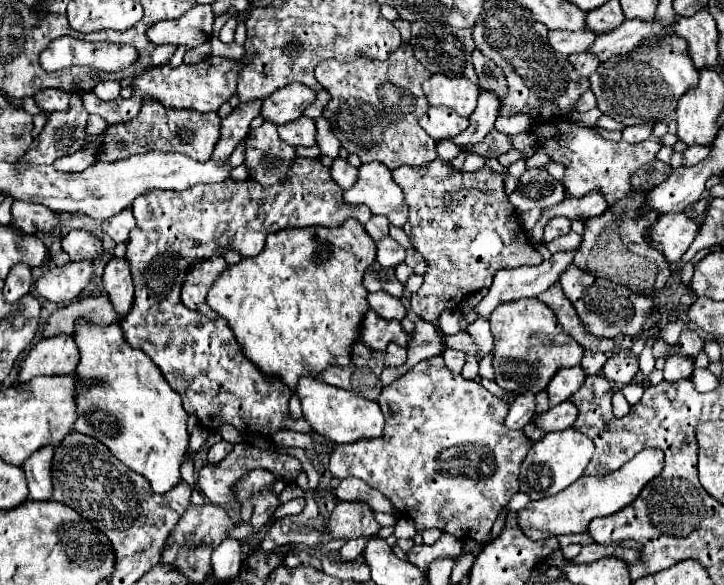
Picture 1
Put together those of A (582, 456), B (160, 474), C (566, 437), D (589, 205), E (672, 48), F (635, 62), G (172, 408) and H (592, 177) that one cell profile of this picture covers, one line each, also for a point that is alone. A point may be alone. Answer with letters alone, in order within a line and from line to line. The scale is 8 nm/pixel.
A C
B G
D
E F
H

